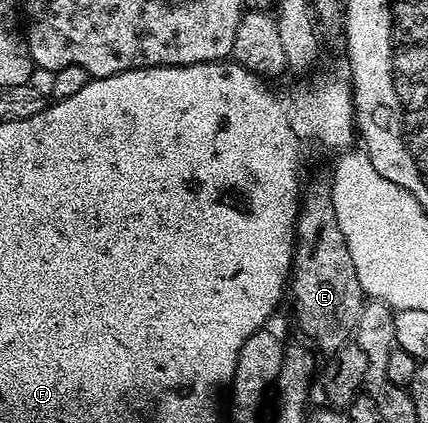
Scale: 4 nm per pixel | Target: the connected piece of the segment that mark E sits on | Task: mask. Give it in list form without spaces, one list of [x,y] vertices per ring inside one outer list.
[[[326,177],[313,179],[301,190],[289,294],[295,297],[295,316],[299,320],[299,330],[316,351],[324,350],[324,355],[330,356],[347,345],[359,324],[365,295],[361,280],[357,280],[357,268],[353,268],[353,256],[349,256],[349,244],[345,244],[341,224],[337,224],[331,183]]]

